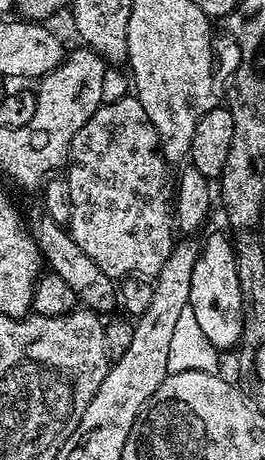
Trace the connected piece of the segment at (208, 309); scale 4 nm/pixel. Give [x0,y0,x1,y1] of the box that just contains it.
[188,234,243,352]

